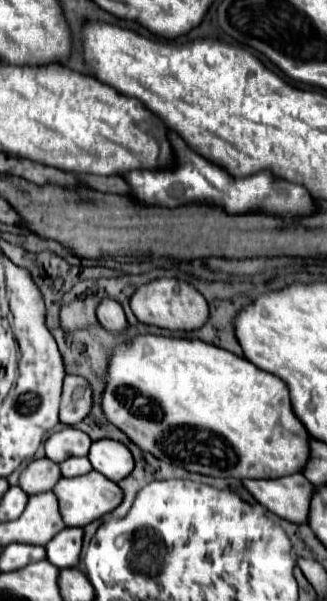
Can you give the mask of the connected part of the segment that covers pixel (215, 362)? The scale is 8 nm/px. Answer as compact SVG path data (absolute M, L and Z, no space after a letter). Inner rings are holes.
M146 333L146 335L136 335L130 341L116 345L110 351L110 359L108 365L104 369L104 391L102 391L102 411L104 417L108 419L108 423L112 423L114 427L118 427L122 433L128 435L128 439L138 445L142 451L152 453L156 459L182 467L186 471L192 473L200 473L200 475L212 475L212 477L236 477L236 479L276 479L288 473L298 473L302 471L302 467L306 465L308 459L308 431L304 429L304 425L298 421L298 417L294 415L292 407L290 407L290 399L288 399L288 387L282 379L274 377L268 371L258 369L254 363L248 363L244 357L236 357L234 353L228 353L220 347L208 345L200 339L186 339L186 337L166 337L166 335L154 335L154 333Z

